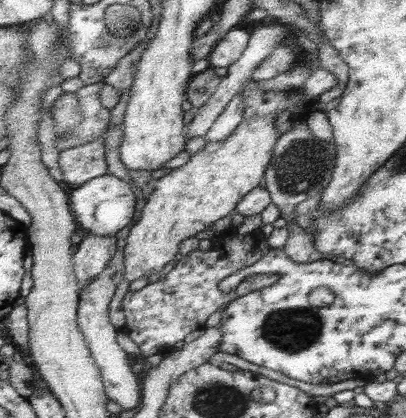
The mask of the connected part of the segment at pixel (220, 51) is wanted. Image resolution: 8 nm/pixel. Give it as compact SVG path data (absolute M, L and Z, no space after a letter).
M234 28L221 39L207 61L213 68L231 68L249 48L250 33L243 28Z

